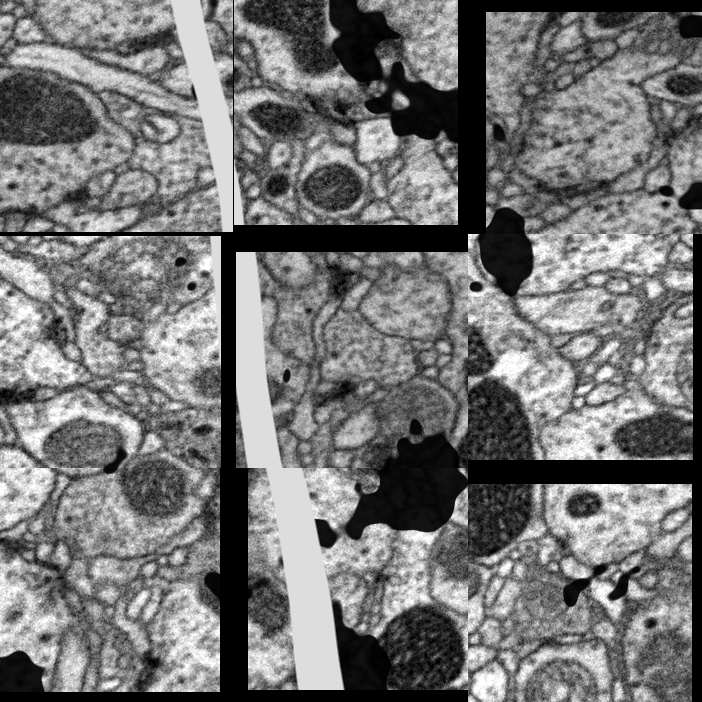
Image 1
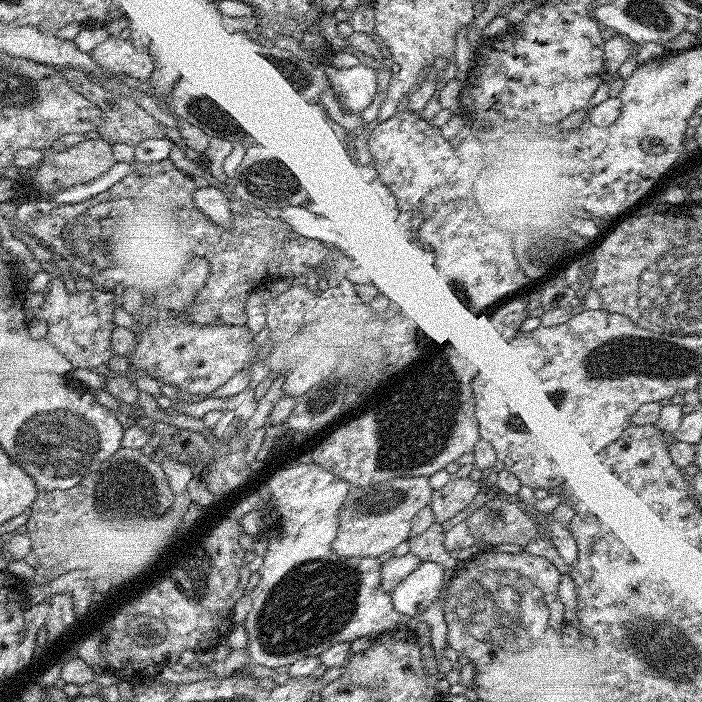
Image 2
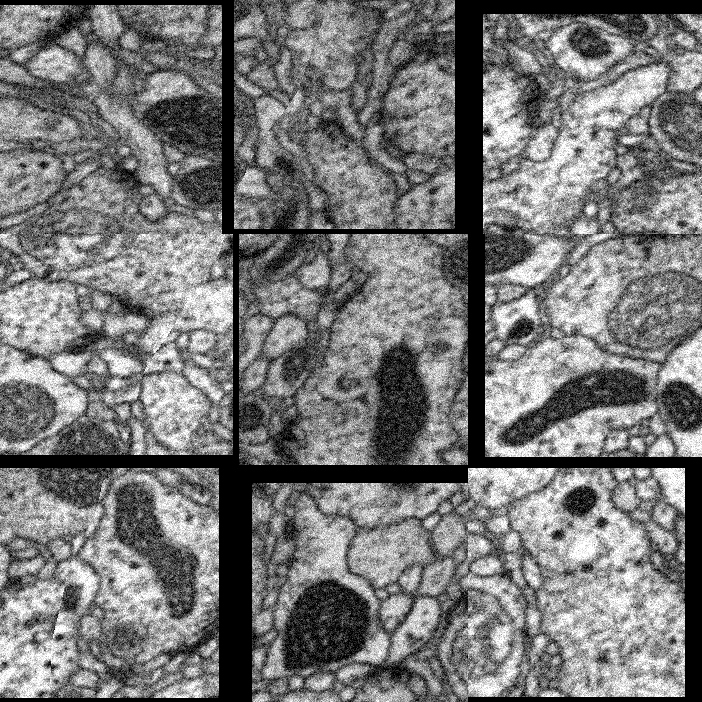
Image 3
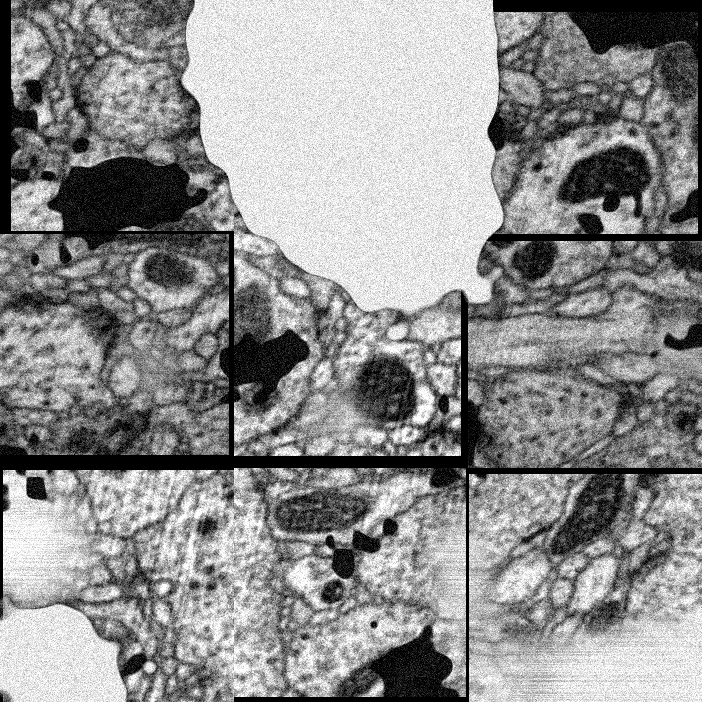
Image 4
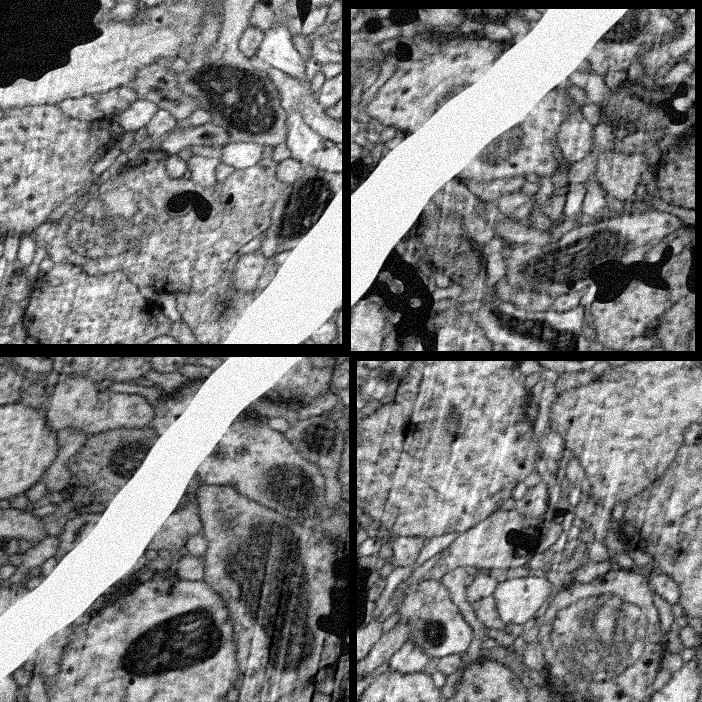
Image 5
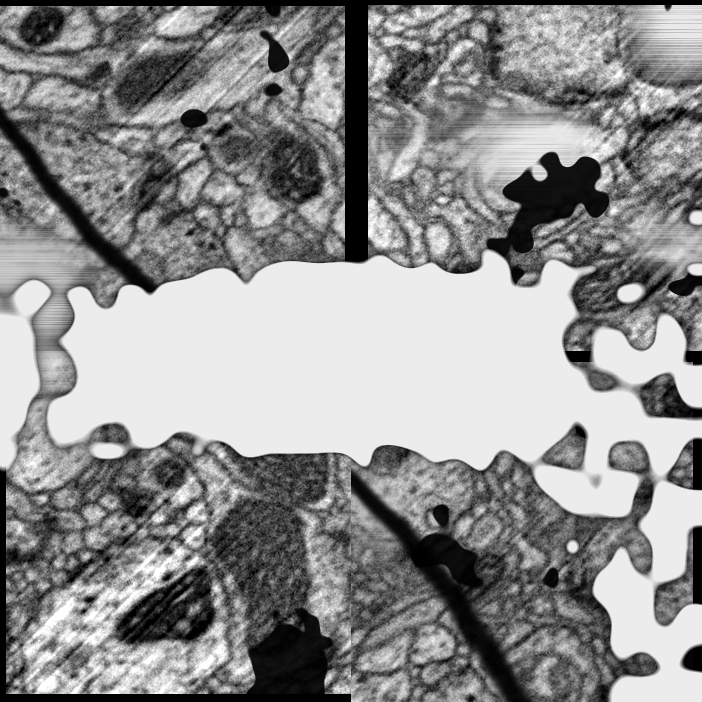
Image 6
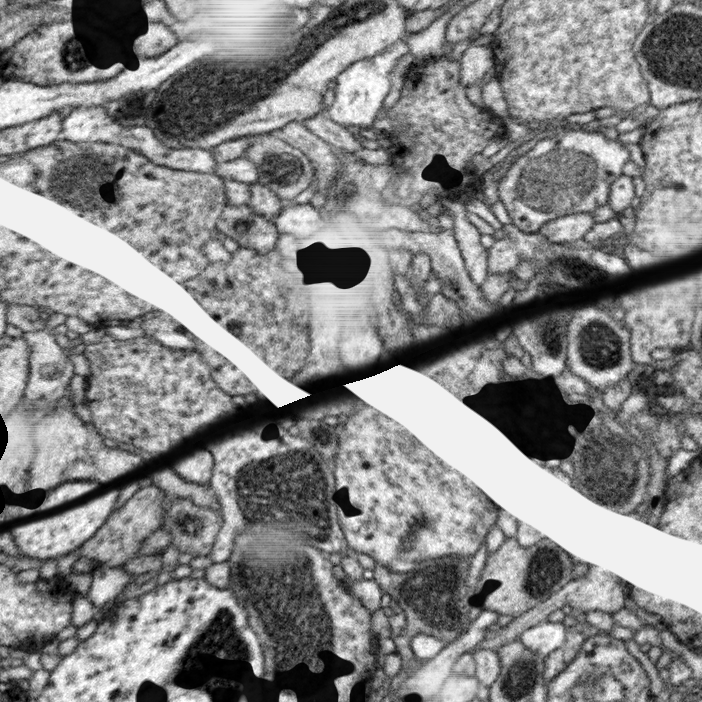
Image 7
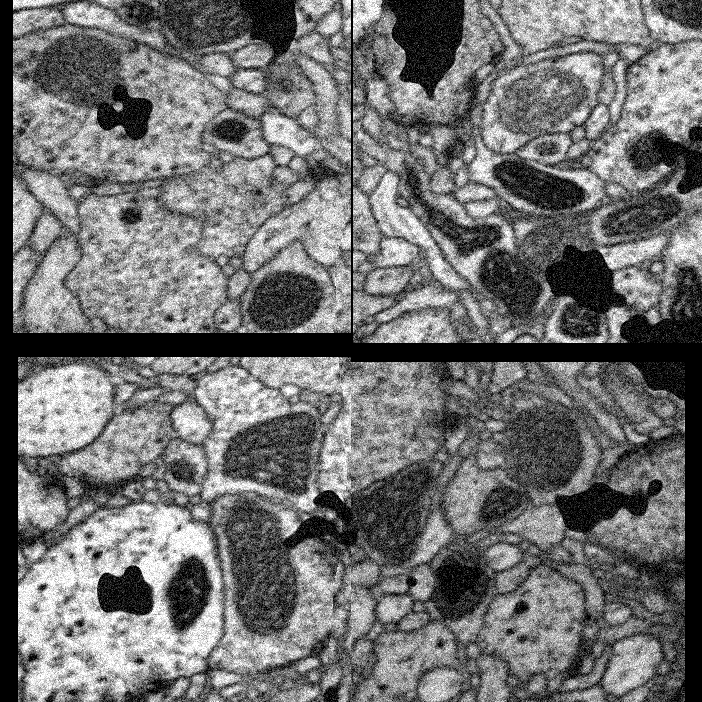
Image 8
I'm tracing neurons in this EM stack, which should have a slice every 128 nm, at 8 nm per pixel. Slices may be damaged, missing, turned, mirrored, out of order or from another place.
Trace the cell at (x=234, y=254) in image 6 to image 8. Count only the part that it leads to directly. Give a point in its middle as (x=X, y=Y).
(x=291, y=311)

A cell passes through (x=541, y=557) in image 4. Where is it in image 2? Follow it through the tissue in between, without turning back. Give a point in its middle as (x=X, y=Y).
(x=204, y=360)

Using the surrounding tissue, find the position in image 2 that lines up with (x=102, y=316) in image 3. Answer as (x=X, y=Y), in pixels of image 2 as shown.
(x=145, y=335)

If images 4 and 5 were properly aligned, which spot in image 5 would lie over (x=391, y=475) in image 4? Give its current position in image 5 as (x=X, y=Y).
(x=616, y=221)

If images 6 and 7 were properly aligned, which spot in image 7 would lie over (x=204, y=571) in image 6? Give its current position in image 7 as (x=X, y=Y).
(x=227, y=616)

